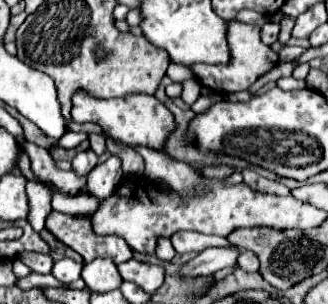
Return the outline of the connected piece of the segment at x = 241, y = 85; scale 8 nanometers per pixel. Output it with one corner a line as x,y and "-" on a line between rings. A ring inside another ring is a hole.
229,20
229,46
231,46
231,62
227,66
191,66
197,80
207,86
213,92
239,92
247,90
253,82
257,82
259,76
275,68
279,62
279,56
271,50
271,46
263,44
259,38
259,26
243,24
239,20

